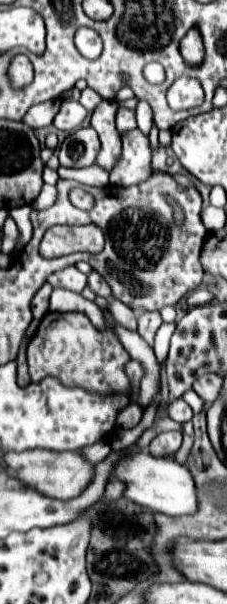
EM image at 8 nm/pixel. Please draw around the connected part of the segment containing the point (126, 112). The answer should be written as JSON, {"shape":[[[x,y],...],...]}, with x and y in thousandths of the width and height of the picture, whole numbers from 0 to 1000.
{"shape":[[[524,179],[524,185],[515,185],[515,215],[586,215],[586,212],[604,212],[595,182]]]}

